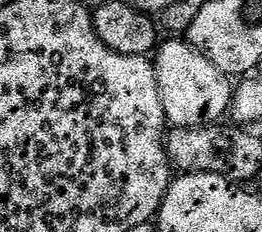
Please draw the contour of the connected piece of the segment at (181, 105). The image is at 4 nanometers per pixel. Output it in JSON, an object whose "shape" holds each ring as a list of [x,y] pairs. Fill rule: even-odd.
{"shape":[[[178,37],[170,40],[171,43],[163,42],[157,48],[152,59],[167,120],[174,127],[208,127],[225,120],[222,118],[231,110],[235,92],[231,76],[216,69],[216,65],[189,42]]]}

